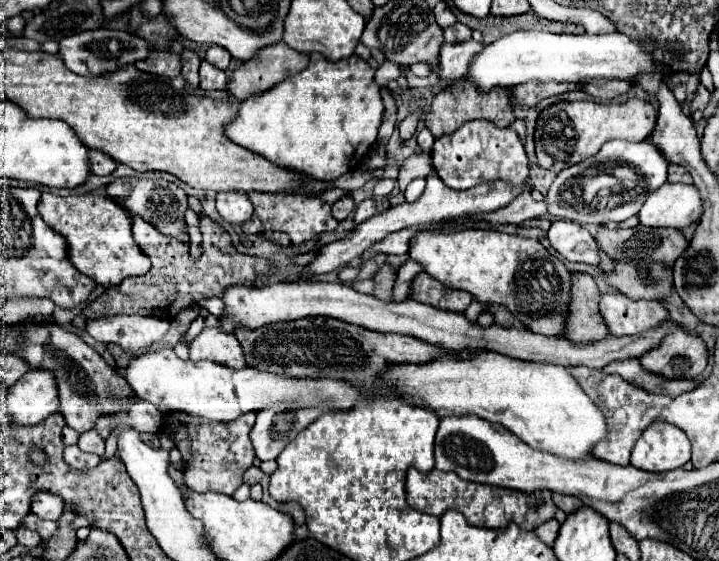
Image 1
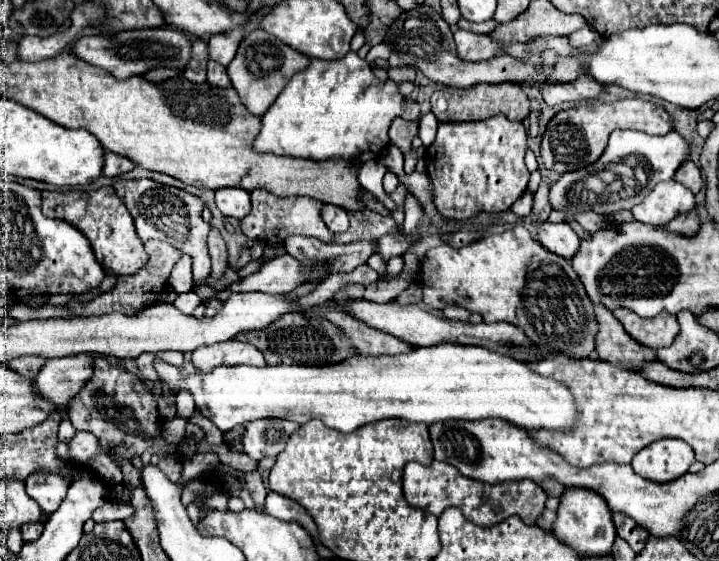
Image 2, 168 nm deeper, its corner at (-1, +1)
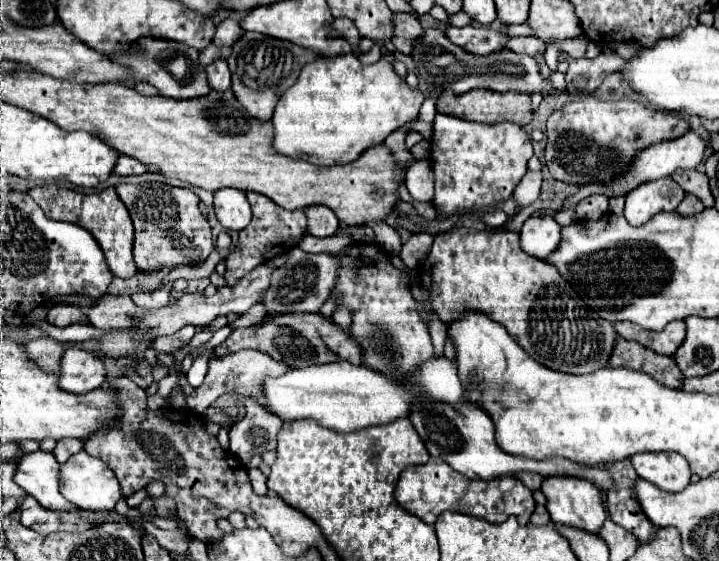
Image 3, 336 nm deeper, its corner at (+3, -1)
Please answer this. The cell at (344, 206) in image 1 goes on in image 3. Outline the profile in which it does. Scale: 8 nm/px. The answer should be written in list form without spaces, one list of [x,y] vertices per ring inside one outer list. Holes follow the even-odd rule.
[[[308,206],[306,216],[308,216],[308,234],[318,238],[332,236],[340,226],[336,214],[326,206]]]

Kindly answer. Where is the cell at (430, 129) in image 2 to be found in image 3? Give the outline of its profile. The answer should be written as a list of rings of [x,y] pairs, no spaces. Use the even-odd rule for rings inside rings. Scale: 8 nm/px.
[[[424,100],[422,108],[420,108],[420,116],[418,116],[422,122],[432,124],[432,120],[434,120],[434,116],[436,116],[436,106],[434,106],[434,104],[436,104],[434,100]]]

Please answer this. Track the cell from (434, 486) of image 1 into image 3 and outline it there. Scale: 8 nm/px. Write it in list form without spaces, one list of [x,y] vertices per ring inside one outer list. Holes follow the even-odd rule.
[[[430,458],[422,466],[404,468],[400,472],[394,496],[404,510],[412,512],[414,516],[422,518],[428,524],[434,524],[438,514],[442,514],[446,510],[482,518],[492,524],[502,524],[508,516],[516,516],[520,524],[528,524],[530,516],[536,508],[532,490],[526,488],[518,478],[500,476],[494,480],[468,480],[466,476],[452,470],[442,458]]]

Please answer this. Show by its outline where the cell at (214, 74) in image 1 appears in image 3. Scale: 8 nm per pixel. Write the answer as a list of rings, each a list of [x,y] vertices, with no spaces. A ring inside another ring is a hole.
[[[216,60],[212,62],[208,68],[206,68],[206,74],[208,74],[208,84],[210,88],[214,90],[228,90],[230,88],[230,70],[228,70],[228,64],[226,60]]]

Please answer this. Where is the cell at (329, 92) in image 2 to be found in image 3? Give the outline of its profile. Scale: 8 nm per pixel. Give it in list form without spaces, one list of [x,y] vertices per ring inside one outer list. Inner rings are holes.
[[[388,52],[382,54],[382,58],[370,66],[360,64],[360,60],[354,54],[342,54],[336,58],[320,56],[312,64],[306,64],[300,72],[300,78],[294,82],[292,88],[288,88],[282,94],[274,110],[272,148],[278,154],[308,160],[310,164],[334,166],[334,164],[354,162],[364,150],[382,144],[390,132],[418,118],[420,104],[424,100],[424,94],[420,90],[408,88],[408,84],[398,78],[392,62],[394,62],[394,54]]]

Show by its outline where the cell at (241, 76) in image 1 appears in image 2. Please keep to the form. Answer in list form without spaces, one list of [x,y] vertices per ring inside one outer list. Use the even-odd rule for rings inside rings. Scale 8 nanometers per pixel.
[[[252,30],[238,46],[234,60],[228,64],[228,76],[236,88],[242,104],[256,116],[262,116],[268,106],[274,104],[286,82],[310,64],[310,58],[296,52],[288,44],[276,40],[276,36],[264,30]]]

